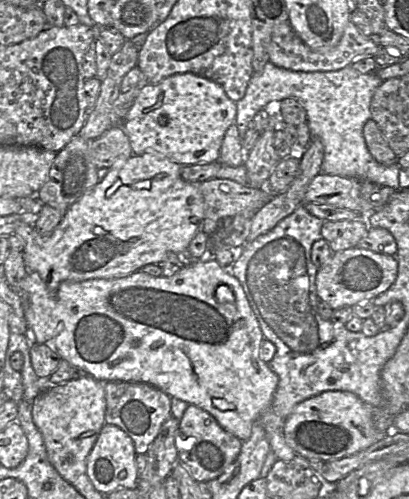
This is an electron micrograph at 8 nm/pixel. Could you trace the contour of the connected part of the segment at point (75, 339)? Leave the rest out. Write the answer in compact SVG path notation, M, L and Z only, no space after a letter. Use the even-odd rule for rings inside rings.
M206 256L203 259L187 262L182 269L171 277L155 277L137 271L117 279L90 279L81 282L63 281L56 291L51 291L48 288L38 272L30 271L19 283L19 292L17 293L23 299L25 317L33 342L47 345L62 359L82 368L88 375L98 381L145 383L162 390L170 397L185 401L189 405L193 404L207 411L224 430L244 442L251 436L253 423L270 408L278 386L278 376L271 370L268 363L259 357L260 345L264 339L259 321L251 308L243 286L229 269L221 266L213 257Z

